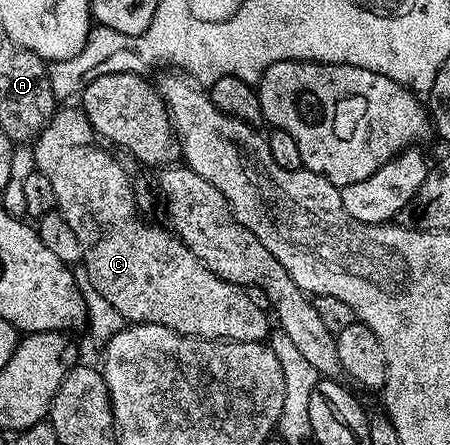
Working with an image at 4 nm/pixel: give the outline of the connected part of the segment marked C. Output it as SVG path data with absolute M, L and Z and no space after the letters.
M73 108L73 110L57 109L52 118L34 139L34 145L31 147L32 158L35 169L42 172L42 176L46 176L46 180L50 180L50 184L54 188L54 196L56 197L56 210L64 217L66 224L70 224L74 236L78 236L78 244L82 244L82 264L90 272L90 284L94 284L94 288L98 288L98 292L105 300L110 300L110 304L114 304L114 308L118 308L118 312L129 323L149 322L150 324L162 324L166 328L170 328L179 334L190 334L194 338L215 338L225 342L264 342L268 334L268 322L270 326L270 314L268 310L257 308L252 301L246 296L243 288L230 284L226 280L222 280L218 276L214 276L214 272L210 272L210 268L206 268L198 260L198 256L194 256L194 252L190 252L186 248L186 244L182 244L182 240L172 233L171 229L165 228L163 225L151 226L148 222L136 222L136 190L132 187L132 178L128 175L128 170L111 154L111 149L105 148L98 141L96 133L92 131L90 120L86 120L83 110Z

